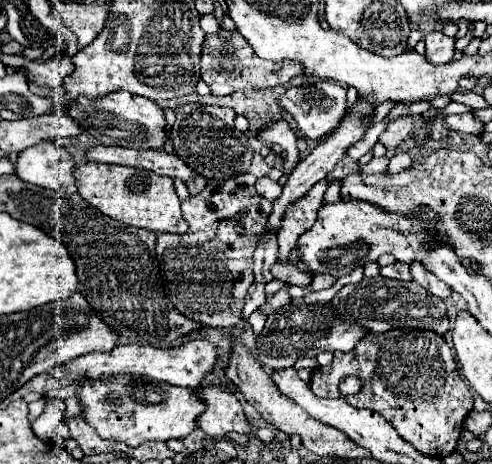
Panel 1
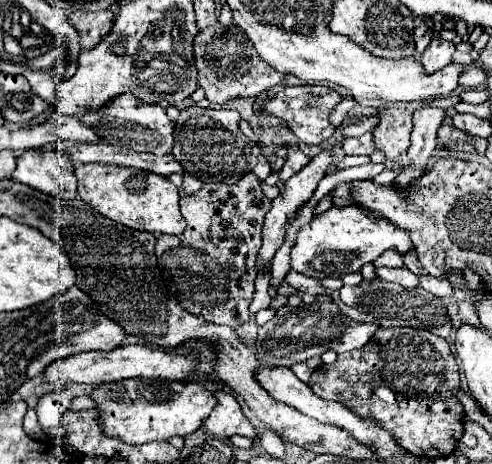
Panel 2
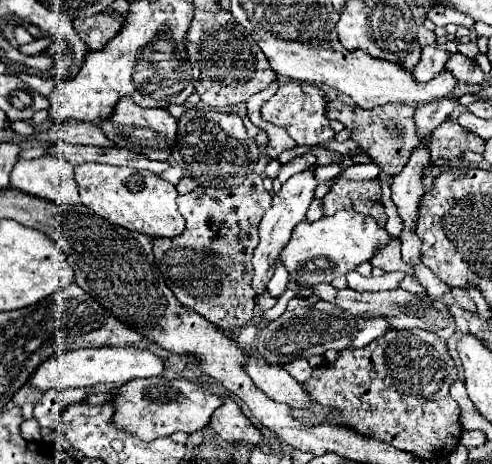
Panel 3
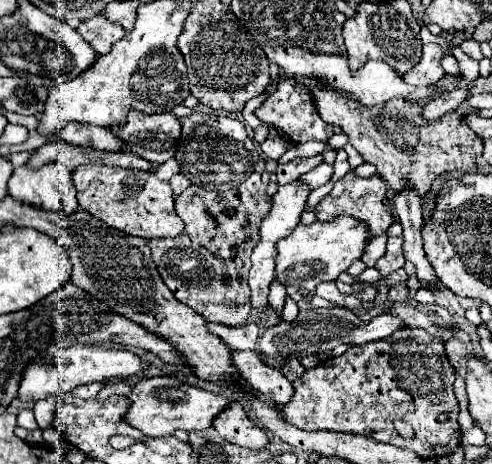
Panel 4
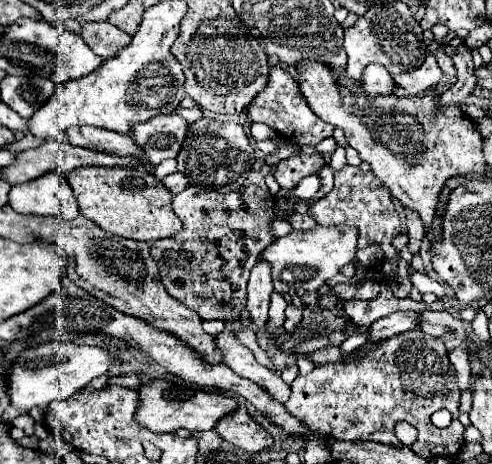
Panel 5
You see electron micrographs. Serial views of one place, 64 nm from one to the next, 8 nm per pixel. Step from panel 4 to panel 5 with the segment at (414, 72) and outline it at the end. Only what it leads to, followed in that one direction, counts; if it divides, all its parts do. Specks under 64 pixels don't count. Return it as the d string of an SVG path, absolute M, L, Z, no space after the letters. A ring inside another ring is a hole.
M432 52L426 54L426 60L422 66L414 68L412 72L404 72L404 74L396 74L394 82L396 82L396 96L412 96L412 94L422 94L428 88L436 86L442 80L444 72L440 70L436 56Z

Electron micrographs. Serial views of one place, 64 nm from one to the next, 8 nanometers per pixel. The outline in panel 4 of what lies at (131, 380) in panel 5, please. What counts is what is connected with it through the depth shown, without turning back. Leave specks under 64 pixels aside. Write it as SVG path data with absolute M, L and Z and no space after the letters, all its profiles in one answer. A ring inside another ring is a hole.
M108 382L100 392L98 392L98 398L100 400L106 400L110 396L128 396L130 394L130 384L124 384L124 382Z

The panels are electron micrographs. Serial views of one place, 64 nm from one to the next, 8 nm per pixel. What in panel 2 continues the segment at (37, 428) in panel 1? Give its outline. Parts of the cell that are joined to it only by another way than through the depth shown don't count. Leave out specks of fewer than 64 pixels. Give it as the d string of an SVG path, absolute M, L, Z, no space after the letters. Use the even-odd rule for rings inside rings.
M50 392L38 400L38 422L44 434L62 422L64 412L70 408L70 400L72 396L66 392Z

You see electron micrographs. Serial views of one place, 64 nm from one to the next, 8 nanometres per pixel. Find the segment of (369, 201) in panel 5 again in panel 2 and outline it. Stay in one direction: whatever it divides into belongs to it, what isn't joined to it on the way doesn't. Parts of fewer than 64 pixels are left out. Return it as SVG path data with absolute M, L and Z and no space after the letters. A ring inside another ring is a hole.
M340 184L334 190L334 206L346 206L346 204L356 204L356 202L348 194L348 184Z

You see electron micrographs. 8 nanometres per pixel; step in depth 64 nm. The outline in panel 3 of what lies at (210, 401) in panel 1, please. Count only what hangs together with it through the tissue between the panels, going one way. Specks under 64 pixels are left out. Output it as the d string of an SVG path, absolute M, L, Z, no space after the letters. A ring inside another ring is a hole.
M224 398L224 404L212 414L208 426L228 442L234 440L244 440L250 444L262 442L260 430L248 420L248 416L240 410L240 406L232 398Z

